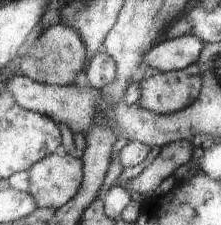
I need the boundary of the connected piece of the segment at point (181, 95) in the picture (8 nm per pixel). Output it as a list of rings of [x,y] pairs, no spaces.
[[[197,62],[183,70],[171,72],[161,72],[147,66],[146,77],[139,81],[140,99],[137,104],[155,114],[174,114],[198,101],[202,87],[202,70],[198,67]]]

